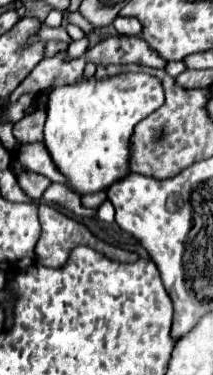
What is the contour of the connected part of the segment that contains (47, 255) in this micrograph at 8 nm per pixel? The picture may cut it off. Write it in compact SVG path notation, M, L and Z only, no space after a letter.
M39 203L39 221L41 221L41 229L43 229L43 233L41 233L41 239L39 239L37 247L35 247L35 253L37 253L37 261L39 261L41 265L53 267L53 269L63 267L63 265L67 263L67 257L69 257L71 249L75 249L77 245L87 245L87 247L91 247L91 249L103 253L105 257L109 257L109 259L117 259L117 261L135 261L135 259L139 257L137 253L131 253L131 251L113 247L113 245L109 245L109 243L97 239L97 237L95 237L83 223L79 223L79 221L75 221L75 219L63 215L63 213L59 213L57 209L49 207L47 203Z

